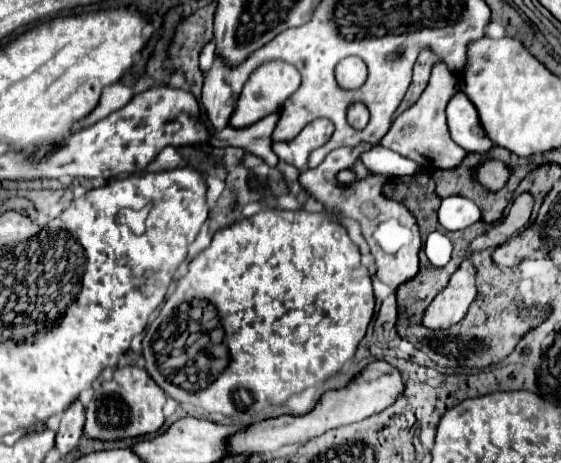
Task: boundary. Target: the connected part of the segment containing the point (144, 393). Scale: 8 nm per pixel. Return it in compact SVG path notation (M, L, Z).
M133 365L119 367L115 369L113 379L101 383L101 387L95 391L95 397L89 401L85 433L95 439L121 439L155 433L165 419L163 405L165 391L159 389L147 371Z

